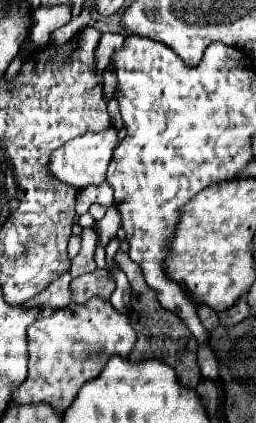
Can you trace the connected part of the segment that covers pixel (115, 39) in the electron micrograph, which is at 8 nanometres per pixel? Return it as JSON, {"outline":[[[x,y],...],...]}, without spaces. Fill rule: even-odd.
{"outline":[[[102,34],[102,38],[98,40],[98,78],[102,78],[102,72],[106,70],[112,52],[116,52],[118,48],[122,48],[124,36],[122,34]]]}

